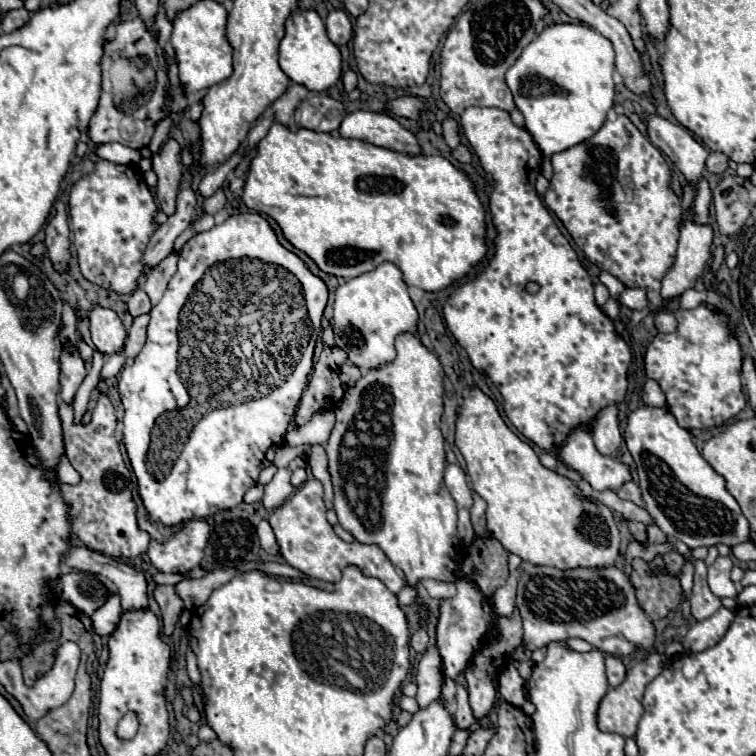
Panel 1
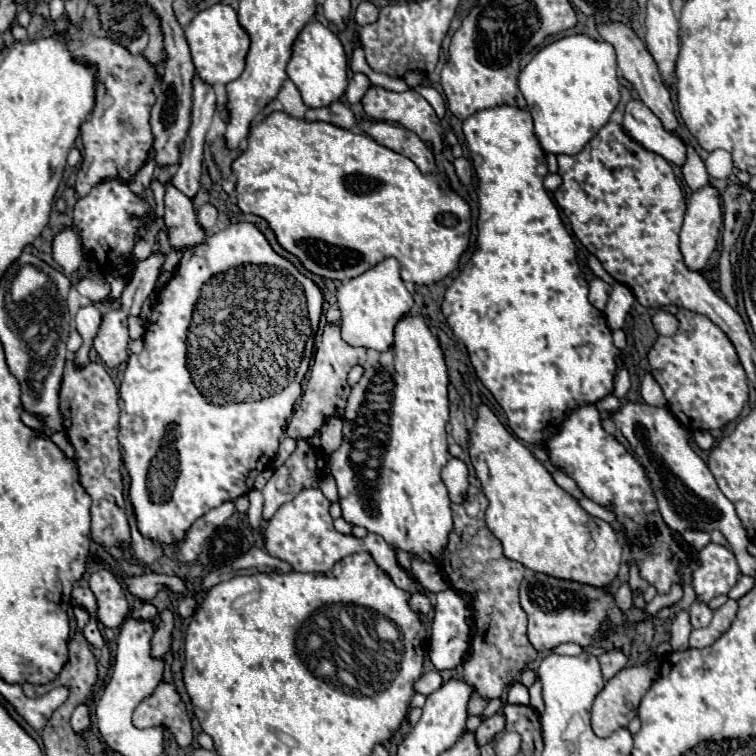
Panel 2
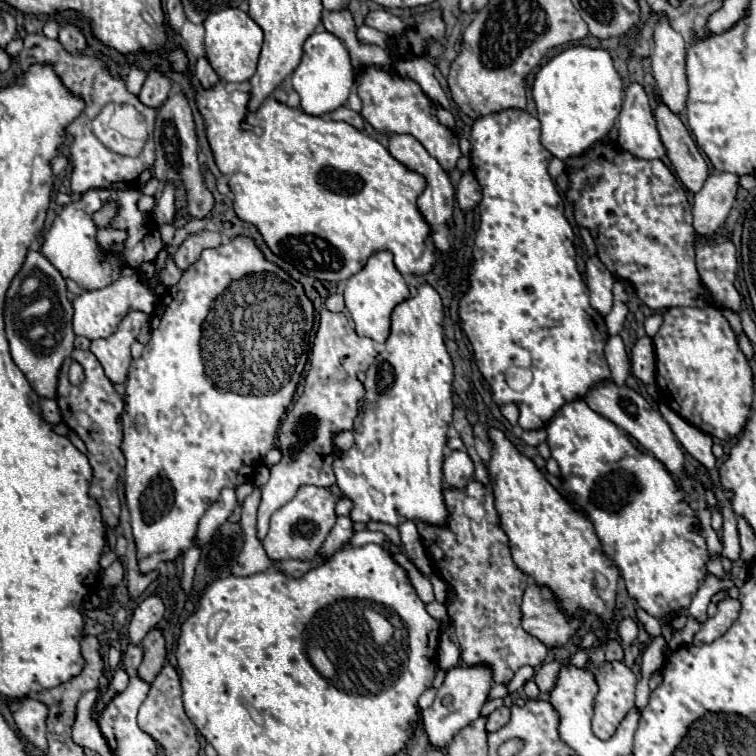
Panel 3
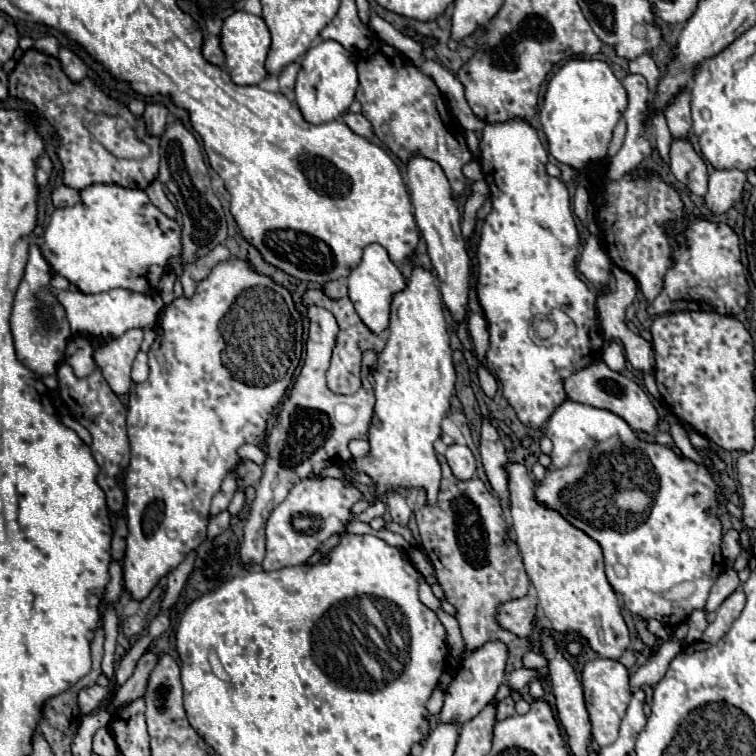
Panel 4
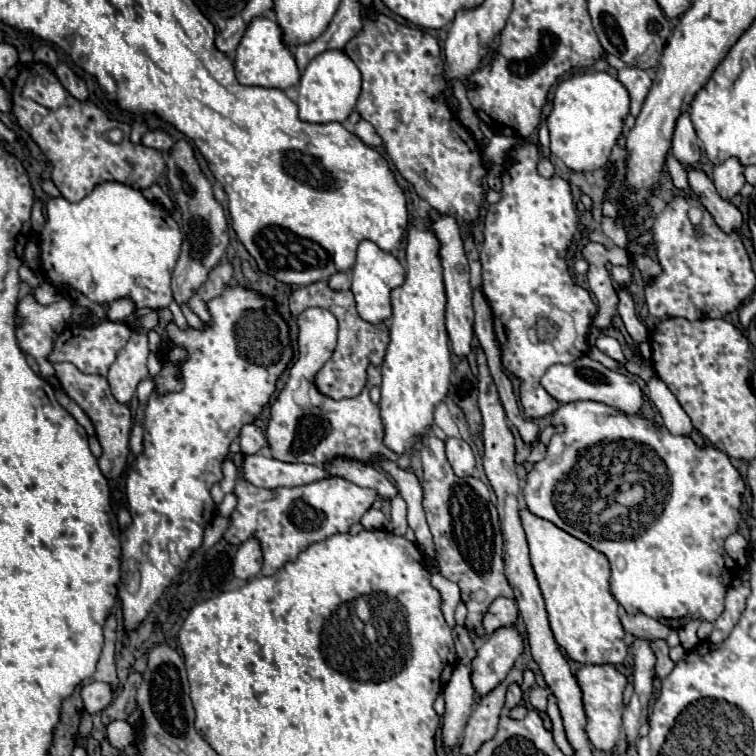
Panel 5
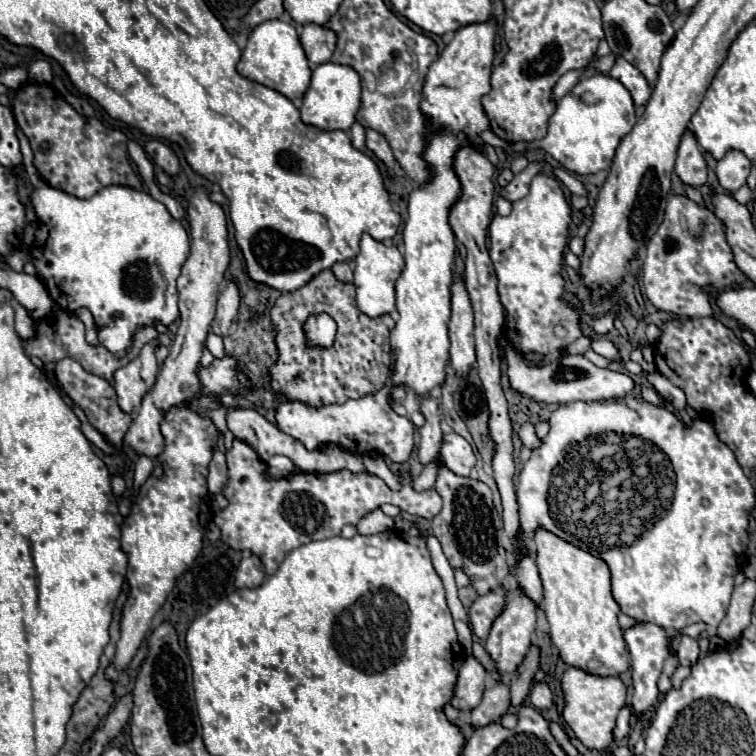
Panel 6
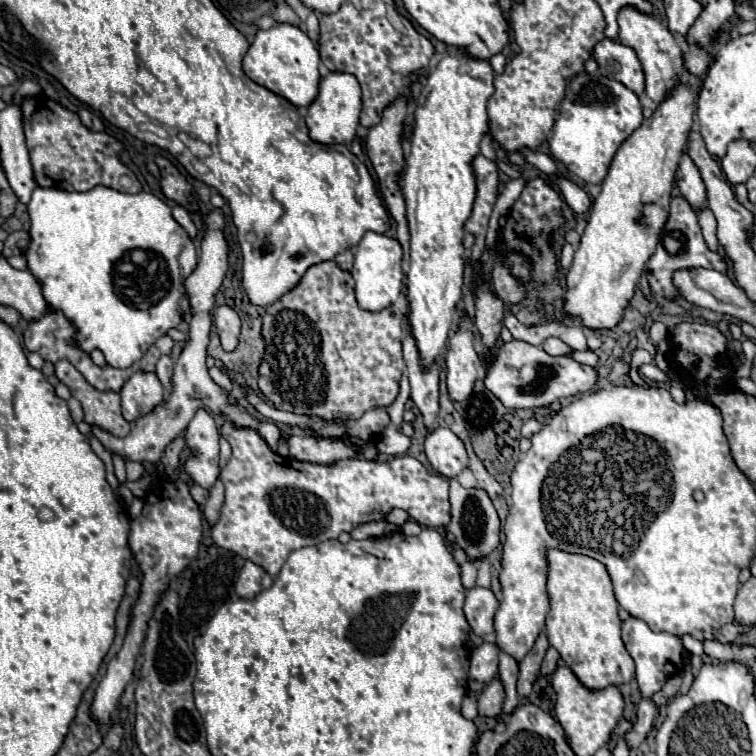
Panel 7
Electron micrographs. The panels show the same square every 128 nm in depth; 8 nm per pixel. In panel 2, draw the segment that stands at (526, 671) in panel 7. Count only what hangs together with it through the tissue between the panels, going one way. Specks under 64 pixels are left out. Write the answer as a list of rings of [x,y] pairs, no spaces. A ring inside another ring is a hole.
[[[494,714],[492,718],[484,720],[476,732],[474,732],[474,738],[476,738],[476,744],[478,746],[484,746],[488,744],[490,740],[494,740],[500,732],[504,732],[504,716],[502,714]]]

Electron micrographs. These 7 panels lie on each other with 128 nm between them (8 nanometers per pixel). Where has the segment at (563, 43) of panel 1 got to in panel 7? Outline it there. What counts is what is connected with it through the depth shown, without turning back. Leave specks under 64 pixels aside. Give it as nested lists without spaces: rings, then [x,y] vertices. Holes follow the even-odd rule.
[[[578,74],[570,80],[570,92],[560,102],[560,114],[552,126],[552,138],[550,138],[550,152],[556,160],[560,160],[570,174],[576,174],[584,182],[600,184],[608,172],[608,166],[612,162],[612,156],[616,154],[618,146],[642,124],[642,106],[638,102],[638,96],[628,90],[624,84],[610,80],[600,74]]]

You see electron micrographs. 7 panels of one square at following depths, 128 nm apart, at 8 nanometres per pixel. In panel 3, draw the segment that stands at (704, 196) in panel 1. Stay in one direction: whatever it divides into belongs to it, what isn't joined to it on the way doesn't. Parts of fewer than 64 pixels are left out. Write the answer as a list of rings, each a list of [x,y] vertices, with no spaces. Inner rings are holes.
[[[656,94],[654,116],[658,122],[658,132],[662,136],[662,142],[668,148],[668,158],[670,158],[678,178],[690,192],[698,192],[708,178],[708,164],[702,158],[702,154],[698,152],[698,146],[692,140],[688,128],[658,98],[658,94]]]

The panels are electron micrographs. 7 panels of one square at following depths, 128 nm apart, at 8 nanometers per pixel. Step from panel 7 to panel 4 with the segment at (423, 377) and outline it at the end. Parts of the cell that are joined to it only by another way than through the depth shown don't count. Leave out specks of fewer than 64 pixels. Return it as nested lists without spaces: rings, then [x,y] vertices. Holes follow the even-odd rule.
[[[438,456],[438,460],[442,462],[438,502],[428,506],[424,492],[418,492],[414,502],[414,516],[422,536],[422,548],[436,570],[438,584],[442,586],[446,600],[456,608],[454,618],[460,624],[466,650],[478,650],[486,642],[500,640],[508,648],[506,672],[510,674],[512,670],[522,668],[522,656],[532,650],[532,642],[528,638],[518,638],[498,624],[498,606],[502,602],[526,596],[530,580],[524,572],[518,546],[510,538],[510,524],[504,508],[500,508],[498,496],[488,492],[480,478],[454,478],[446,458]]]

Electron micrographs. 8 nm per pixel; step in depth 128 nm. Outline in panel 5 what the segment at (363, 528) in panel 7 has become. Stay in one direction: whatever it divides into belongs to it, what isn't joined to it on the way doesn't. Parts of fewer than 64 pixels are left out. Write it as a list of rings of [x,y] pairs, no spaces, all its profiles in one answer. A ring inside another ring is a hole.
[[[368,510],[364,516],[362,516],[362,522],[360,522],[366,530],[378,530],[382,524],[384,524],[384,514],[380,510]]]

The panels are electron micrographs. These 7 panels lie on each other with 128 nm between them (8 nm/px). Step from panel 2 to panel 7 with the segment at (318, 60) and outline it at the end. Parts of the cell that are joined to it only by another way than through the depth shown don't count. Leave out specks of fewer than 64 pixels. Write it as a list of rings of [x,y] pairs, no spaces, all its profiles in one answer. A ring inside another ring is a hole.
[[[328,72],[324,78],[320,78],[318,96],[308,106],[306,112],[306,126],[310,130],[312,140],[320,144],[350,144],[356,136],[360,110],[362,110],[362,100],[356,76],[346,72]]]

